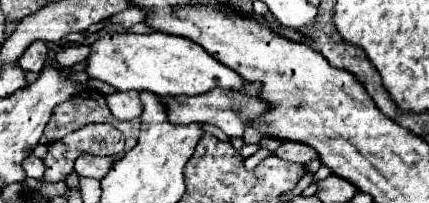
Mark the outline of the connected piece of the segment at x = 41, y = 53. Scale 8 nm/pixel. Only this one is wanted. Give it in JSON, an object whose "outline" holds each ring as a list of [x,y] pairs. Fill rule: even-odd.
{"outline":[[[35,40],[27,50],[25,54],[19,58],[19,66],[23,70],[31,70],[31,72],[39,72],[45,64],[45,58],[47,58],[47,44],[43,40]]]}

